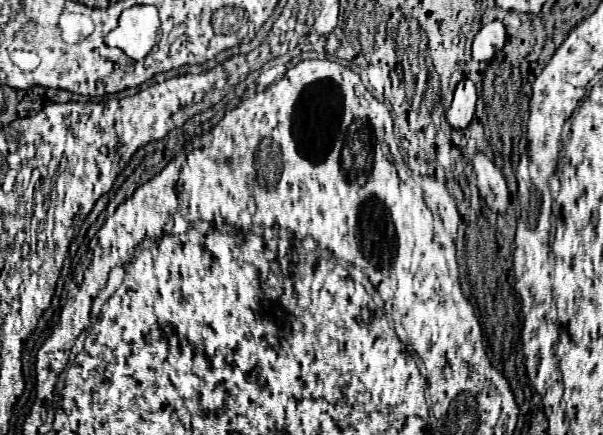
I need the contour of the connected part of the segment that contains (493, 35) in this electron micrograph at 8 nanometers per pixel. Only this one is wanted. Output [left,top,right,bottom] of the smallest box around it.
[471,20,507,62]

